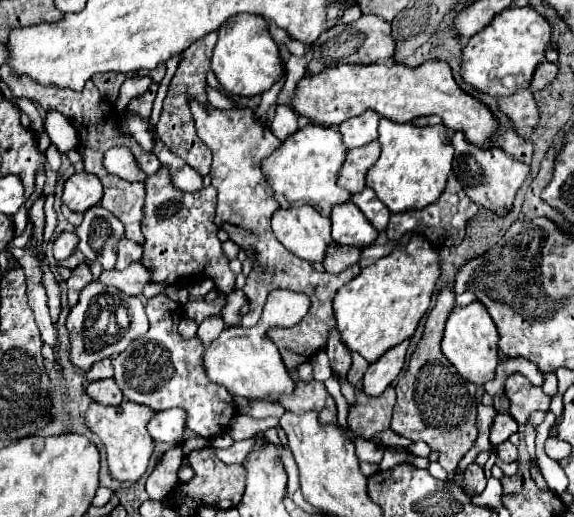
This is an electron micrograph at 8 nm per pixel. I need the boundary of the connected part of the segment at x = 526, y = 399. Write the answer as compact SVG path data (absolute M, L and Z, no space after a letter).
M512 374L506 380L506 390L504 392L512 402L510 414L520 424L528 422L528 416L534 410L548 410L548 406L550 406L550 396L546 396L542 392L542 388L534 386L528 378L524 378L520 374Z

